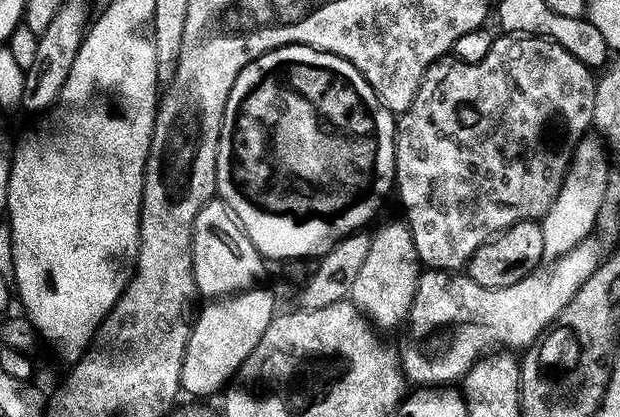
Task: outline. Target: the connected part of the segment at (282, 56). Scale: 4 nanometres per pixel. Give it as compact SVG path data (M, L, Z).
M283 45L280 49L270 49L268 53L262 53L256 61L240 71L233 83L233 91L229 91L229 99L223 112L221 139L217 147L215 187L218 196L231 210L247 238L264 258L310 258L310 253L318 254L328 243L366 226L363 224L378 211L383 196L389 191L392 192L395 184L395 123L396 118L379 102L379 96L373 91L373 87L369 87L361 71L353 67L353 63L308 45Z

